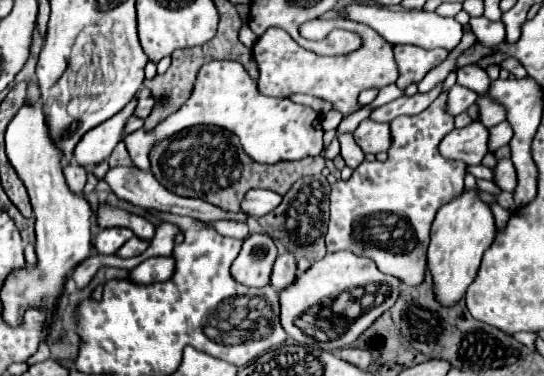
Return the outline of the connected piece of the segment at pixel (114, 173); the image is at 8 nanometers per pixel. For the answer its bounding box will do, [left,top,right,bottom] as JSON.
[103,168,247,222]

